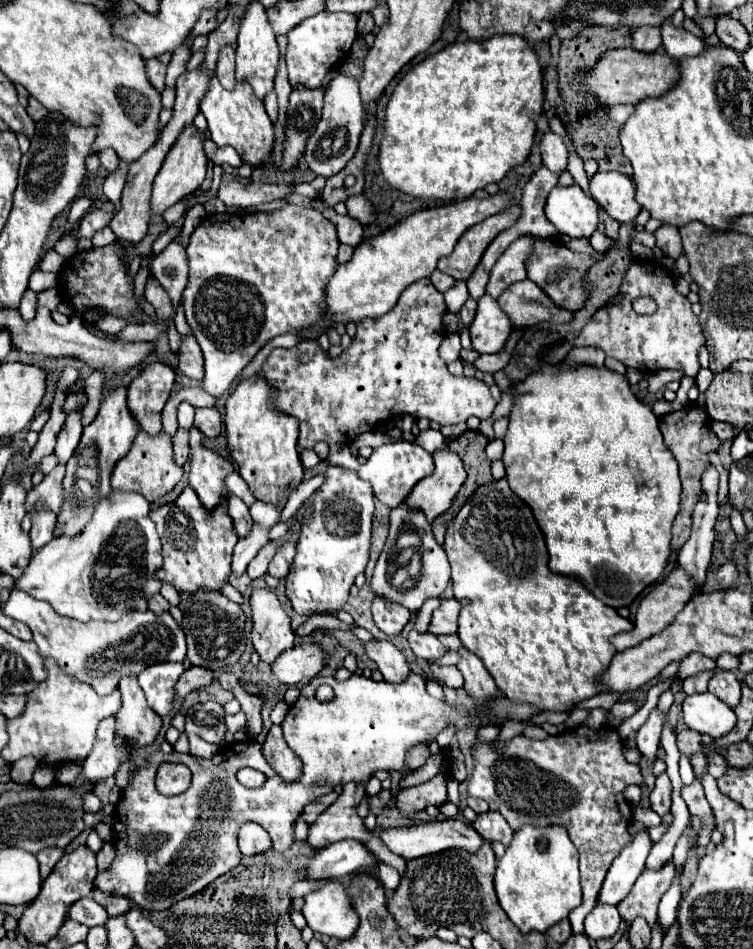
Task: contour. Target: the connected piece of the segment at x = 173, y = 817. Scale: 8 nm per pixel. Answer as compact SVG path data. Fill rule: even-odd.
M352 674L348 680L338 682L334 676L316 676L304 688L300 688L298 702L289 707L288 713L281 724L284 739L288 746L299 755L304 764L302 776L296 782L284 782L266 762L262 756L262 745L256 740L246 740L240 744L230 744L224 750L220 750L214 758L208 760L208 786L206 786L206 760L196 758L190 754L164 754L156 752L148 758L148 764L136 770L136 776L130 784L130 788L124 792L120 802L114 810L114 838L116 844L116 858L112 866L98 874L96 886L104 894L118 894L128 896L134 902L138 902L140 908L146 910L166 910L172 904L196 894L198 890L206 888L210 882L214 882L218 876L230 872L240 864L240 850L238 850L238 830L244 822L258 822L269 833L272 840L272 848L278 852L288 850L294 844L294 824L298 816L302 814L304 806L314 802L316 798L328 794L338 784L346 782L368 782L374 772L378 770L398 770L406 772L404 766L404 754L414 744L424 744L428 738L436 738L438 732L446 724L454 724L458 730L466 726L470 718L464 712L458 712L450 704L444 704L436 698L432 698L426 692L426 680L420 674L412 674L408 682L390 684L390 682L374 682L372 678L364 678L360 674ZM320 684L328 684L334 688L334 696L330 702L320 702L316 698L316 688ZM164 762L180 762L192 770L192 784L184 794L178 796L162 796L156 786L156 770ZM240 768L256 768L266 774L266 781L260 788L244 788L236 780L236 772Z

